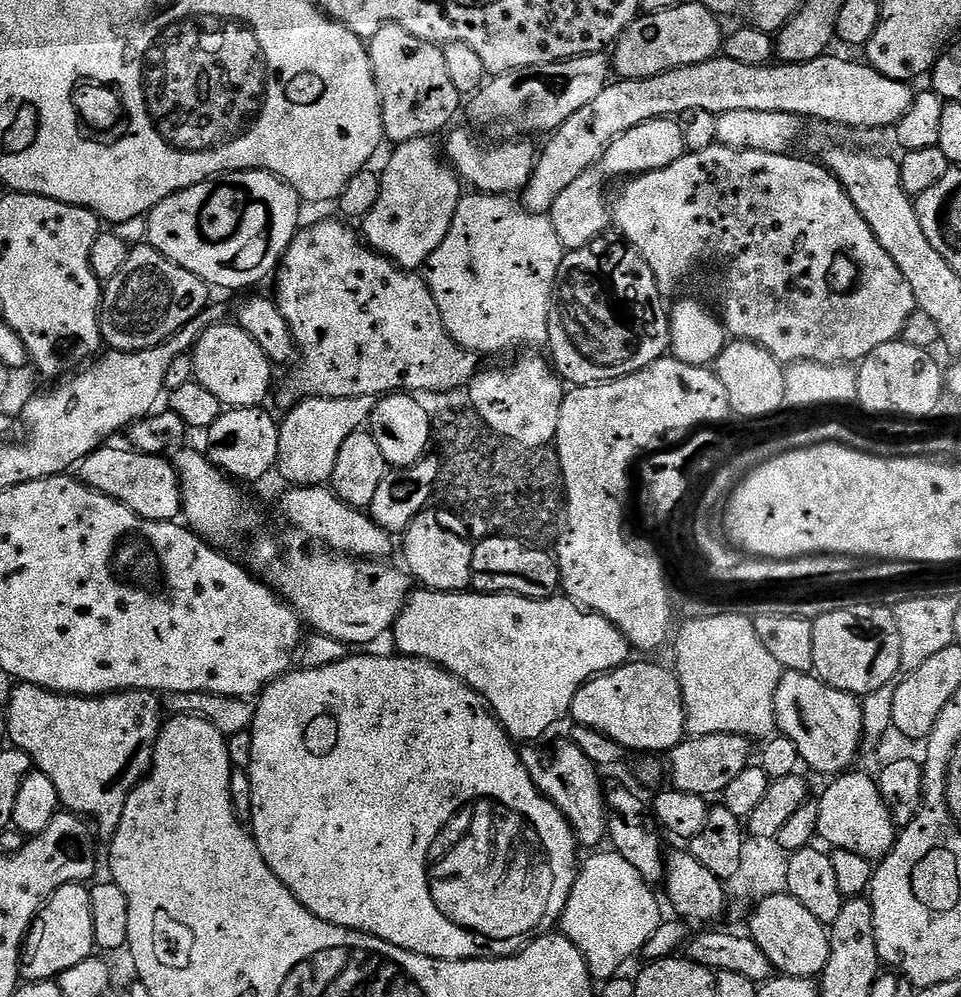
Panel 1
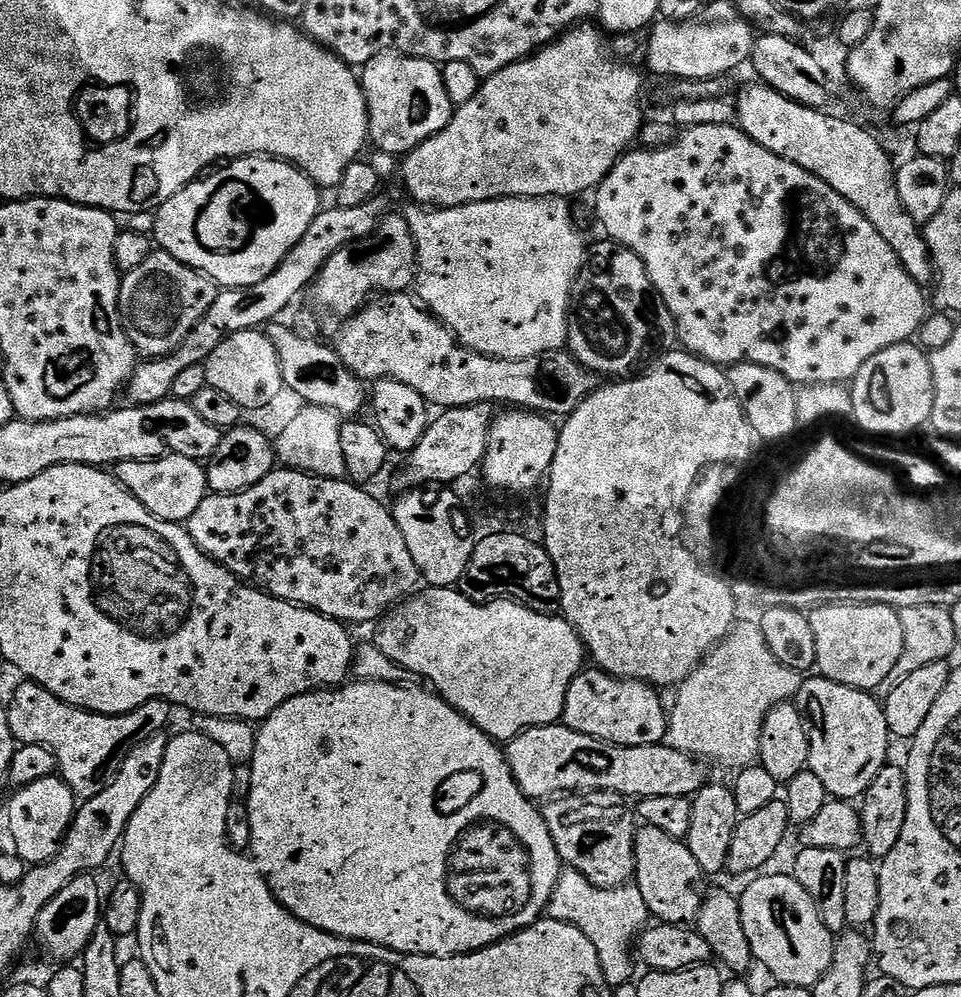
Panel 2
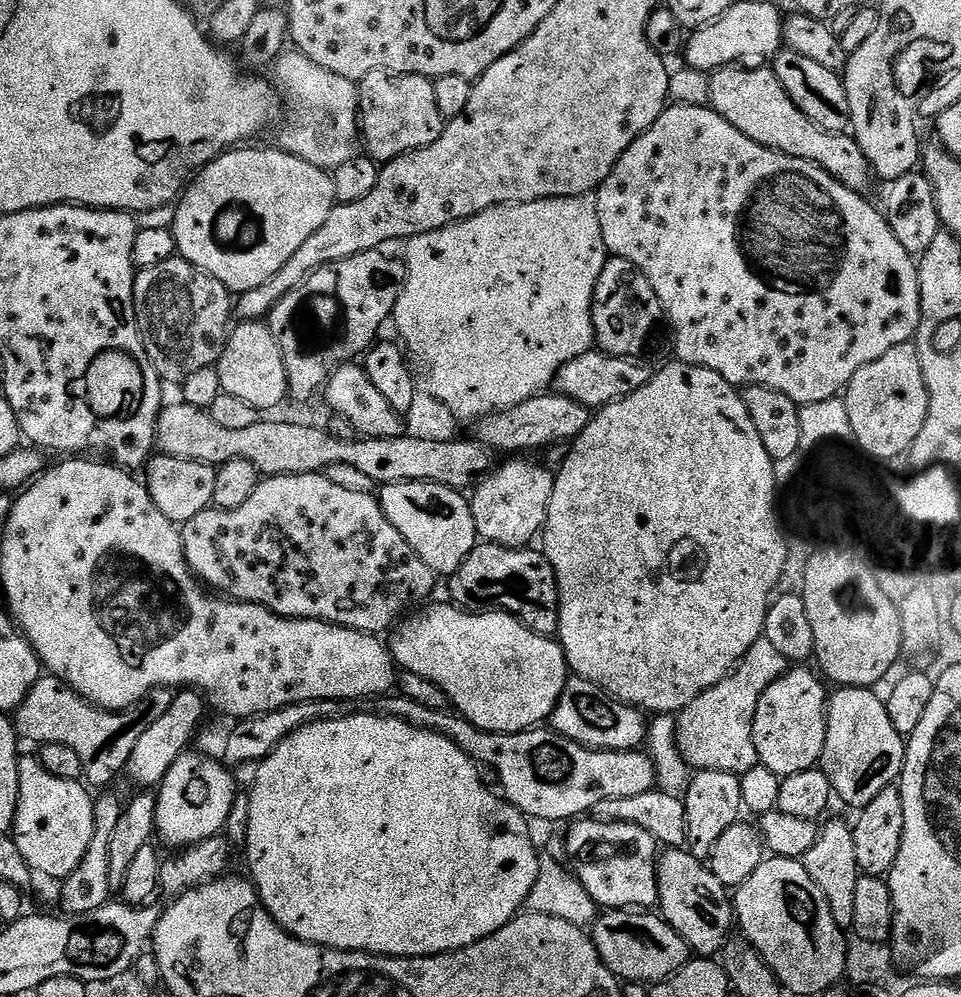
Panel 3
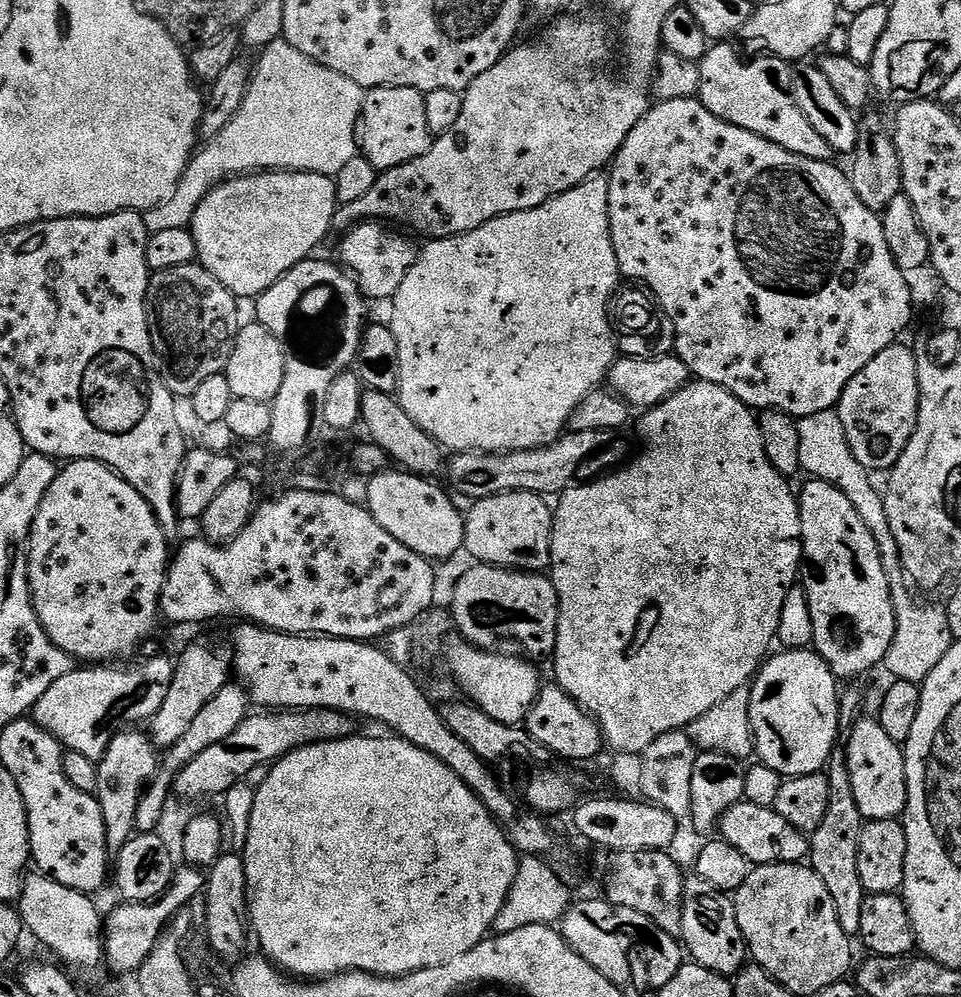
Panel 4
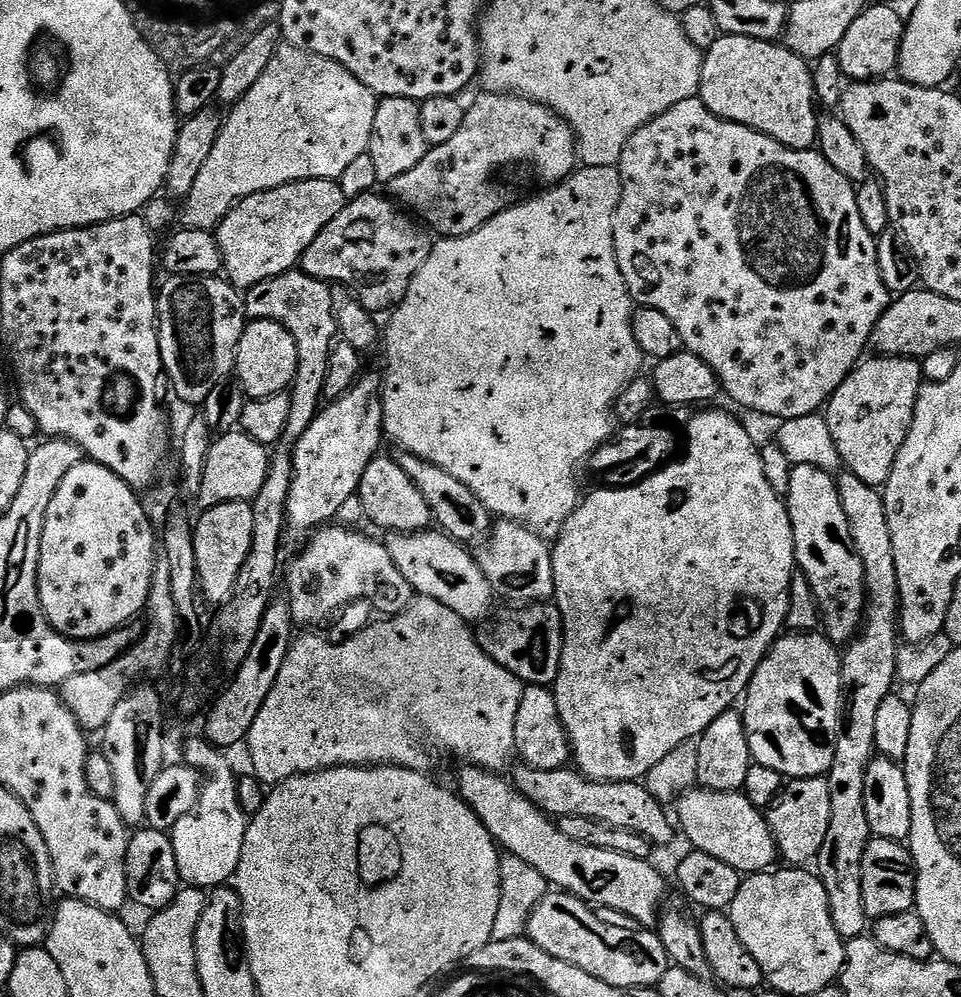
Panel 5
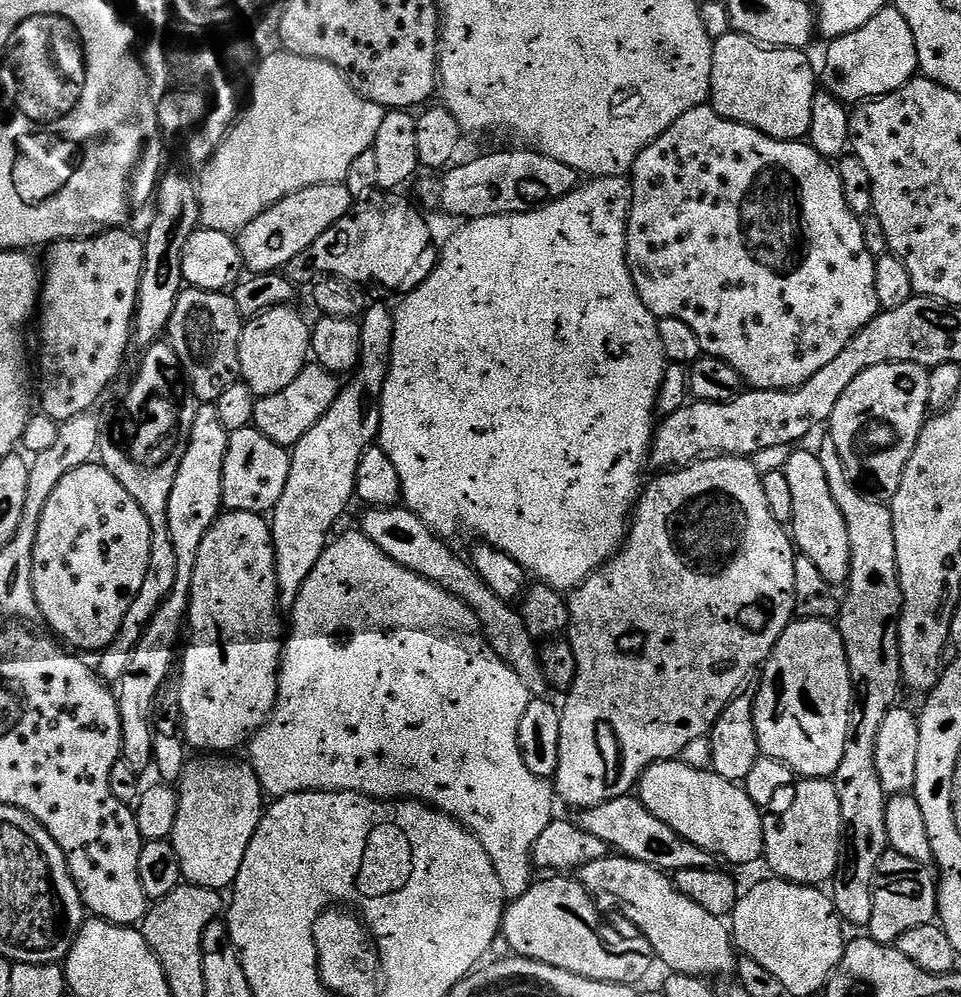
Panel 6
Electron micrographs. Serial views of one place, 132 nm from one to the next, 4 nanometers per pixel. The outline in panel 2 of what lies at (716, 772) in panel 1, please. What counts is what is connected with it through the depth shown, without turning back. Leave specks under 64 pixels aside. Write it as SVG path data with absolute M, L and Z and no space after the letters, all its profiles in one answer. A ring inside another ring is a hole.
M560 722L543 724L540 728L527 728L524 732L519 732L514 739L507 741L506 759L516 779L515 787L521 788L524 794L530 797L534 802L541 802L540 800L544 799L544 801L547 801L557 794L595 794L597 792L618 792L625 798L631 798L631 796L636 796L635 798L643 798L646 796L686 796L691 798L695 796L697 792L704 789L704 785L709 783L710 780L710 776L708 776L708 769L710 768L703 759L694 757L690 753L682 753L678 750L670 749L663 742L659 744L643 744L637 748L621 748L618 744L605 744L604 741L595 740L586 734L578 734L574 730L565 728L563 723Z

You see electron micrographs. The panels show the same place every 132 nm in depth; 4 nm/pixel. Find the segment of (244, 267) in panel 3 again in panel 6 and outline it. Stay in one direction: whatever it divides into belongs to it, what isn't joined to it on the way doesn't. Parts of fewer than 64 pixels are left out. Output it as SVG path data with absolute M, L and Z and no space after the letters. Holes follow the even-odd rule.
M319 184L290 194L270 210L258 214L250 226L238 233L245 269L252 274L287 269L289 262L298 258L298 254L302 254L302 250L309 248L315 240L322 238L322 234L326 234L338 218L352 209L353 203L354 198L344 184Z

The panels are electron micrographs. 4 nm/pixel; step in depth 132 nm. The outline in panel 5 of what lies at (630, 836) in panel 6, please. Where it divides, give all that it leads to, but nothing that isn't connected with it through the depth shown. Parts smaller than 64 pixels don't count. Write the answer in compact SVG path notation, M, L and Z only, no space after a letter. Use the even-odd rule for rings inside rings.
M531 766L513 767L511 779L531 804L538 806L548 816L577 816L587 820L600 820L609 828L621 828L649 840L653 846L668 844L672 840L672 824L668 821L665 805L650 794L647 783L627 780L626 782L602 782L592 780L572 766L558 770L542 770Z

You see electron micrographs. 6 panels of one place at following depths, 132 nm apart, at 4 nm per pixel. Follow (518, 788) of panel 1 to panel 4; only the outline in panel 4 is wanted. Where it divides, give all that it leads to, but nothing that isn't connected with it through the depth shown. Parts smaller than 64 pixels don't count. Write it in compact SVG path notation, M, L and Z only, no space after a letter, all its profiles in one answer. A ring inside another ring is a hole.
M363 734L358 736L348 736L345 740L324 740L320 744L308 744L305 748L295 748L294 751L285 754L282 759L271 765L265 781L260 788L255 789L253 813L250 814L249 838L246 840L246 846L242 851L242 857L246 872L246 894L247 899L247 919L251 927L256 927L256 936L260 939L259 951L267 959L271 960L281 972L293 977L303 978L305 981L323 980L329 976L337 976L343 972L368 972L371 976L409 976L411 972L417 972L423 968L437 968L443 964L449 964L454 958L474 950L493 931L498 914L510 894L510 886L514 886L514 878L518 874L518 866L521 857L516 848L508 840L503 828L496 823L496 819L486 810L486 806L477 796L465 794L463 791L455 792L452 788L444 788L439 792L440 780L436 775L441 772L446 778L452 776L450 766L441 764L434 754L414 746L409 740L399 738L389 738L387 740L375 740Z

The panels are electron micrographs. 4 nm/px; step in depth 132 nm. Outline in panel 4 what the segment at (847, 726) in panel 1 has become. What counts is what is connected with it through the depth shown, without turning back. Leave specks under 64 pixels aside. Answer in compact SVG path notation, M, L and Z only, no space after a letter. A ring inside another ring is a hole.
M861 718L852 725L848 736L848 748L846 747L846 755L848 758L848 773L850 774L850 786L854 786L854 802L858 802L858 810L860 815L864 817L865 821L869 820L894 820L903 817L904 808L908 804L908 787L906 786L906 766L904 765L904 750L901 745L894 742L894 738L890 738L890 734L886 734L886 730L882 730L879 719Z

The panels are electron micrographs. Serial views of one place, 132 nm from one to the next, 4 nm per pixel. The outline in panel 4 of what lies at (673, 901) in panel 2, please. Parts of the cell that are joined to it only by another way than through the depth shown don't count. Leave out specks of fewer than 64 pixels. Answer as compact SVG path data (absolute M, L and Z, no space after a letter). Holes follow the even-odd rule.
M692 874L684 881L682 894L682 947L691 963L702 966L719 976L735 977L749 963L748 943L744 941L738 926L735 899L729 893L720 892L710 882Z

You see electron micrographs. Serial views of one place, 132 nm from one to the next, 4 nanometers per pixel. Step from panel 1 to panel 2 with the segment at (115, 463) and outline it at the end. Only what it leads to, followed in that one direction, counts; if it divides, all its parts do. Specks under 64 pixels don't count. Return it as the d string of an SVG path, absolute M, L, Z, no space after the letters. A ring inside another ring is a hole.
M163 456L157 460L131 460L115 465L114 475L121 486L150 514L171 524L184 524L192 517L194 510L202 506L204 497L209 495L208 473L205 465L194 458L185 456Z

